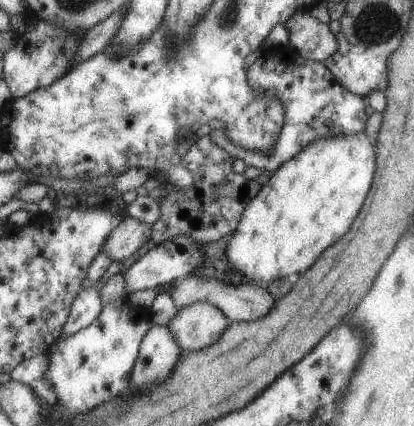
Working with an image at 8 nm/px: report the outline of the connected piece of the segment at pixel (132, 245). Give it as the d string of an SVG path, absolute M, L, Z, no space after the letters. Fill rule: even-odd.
M128 215L111 230L100 251L116 265L147 242L151 232L150 225Z

